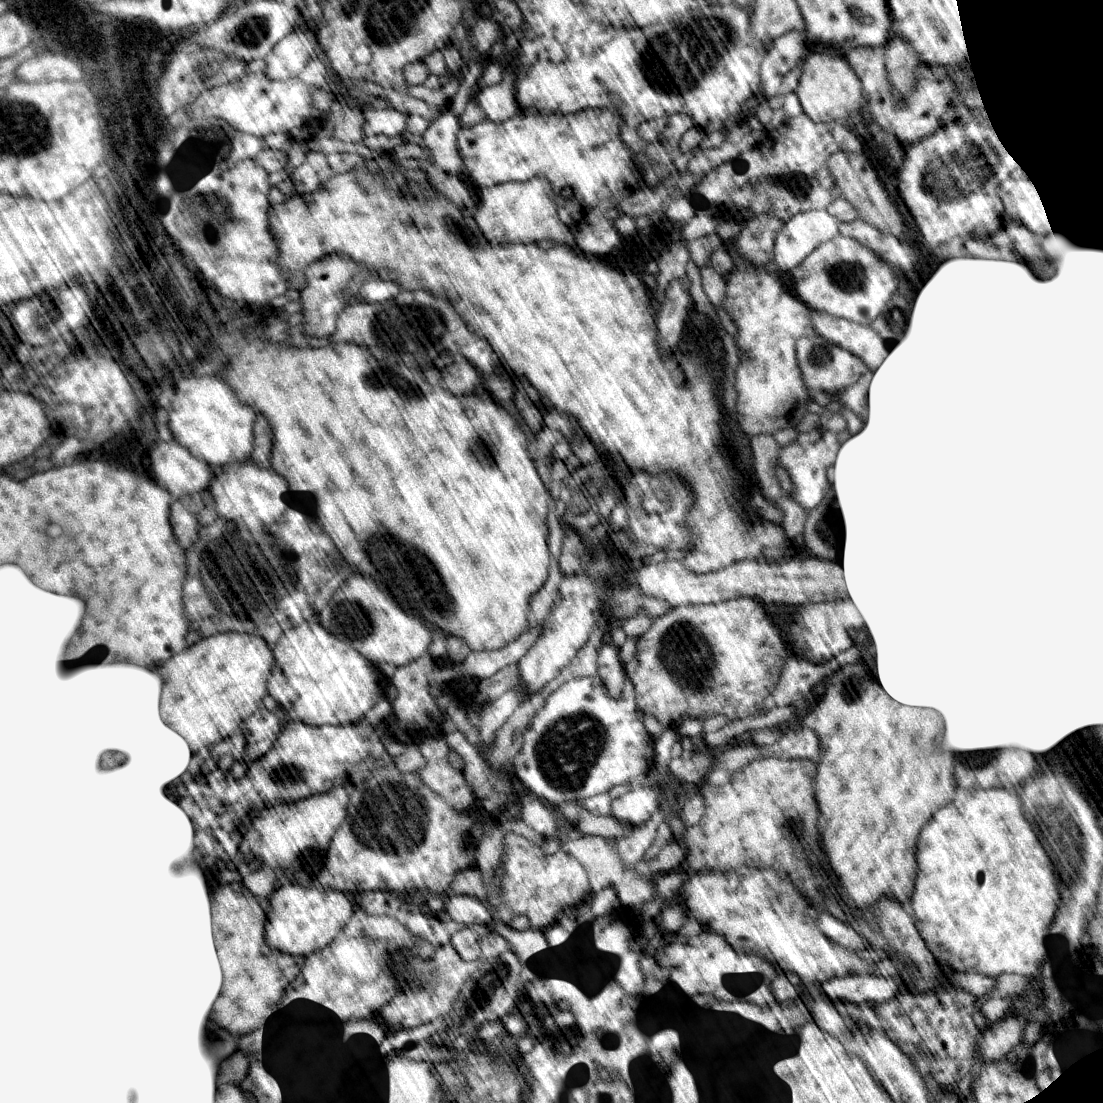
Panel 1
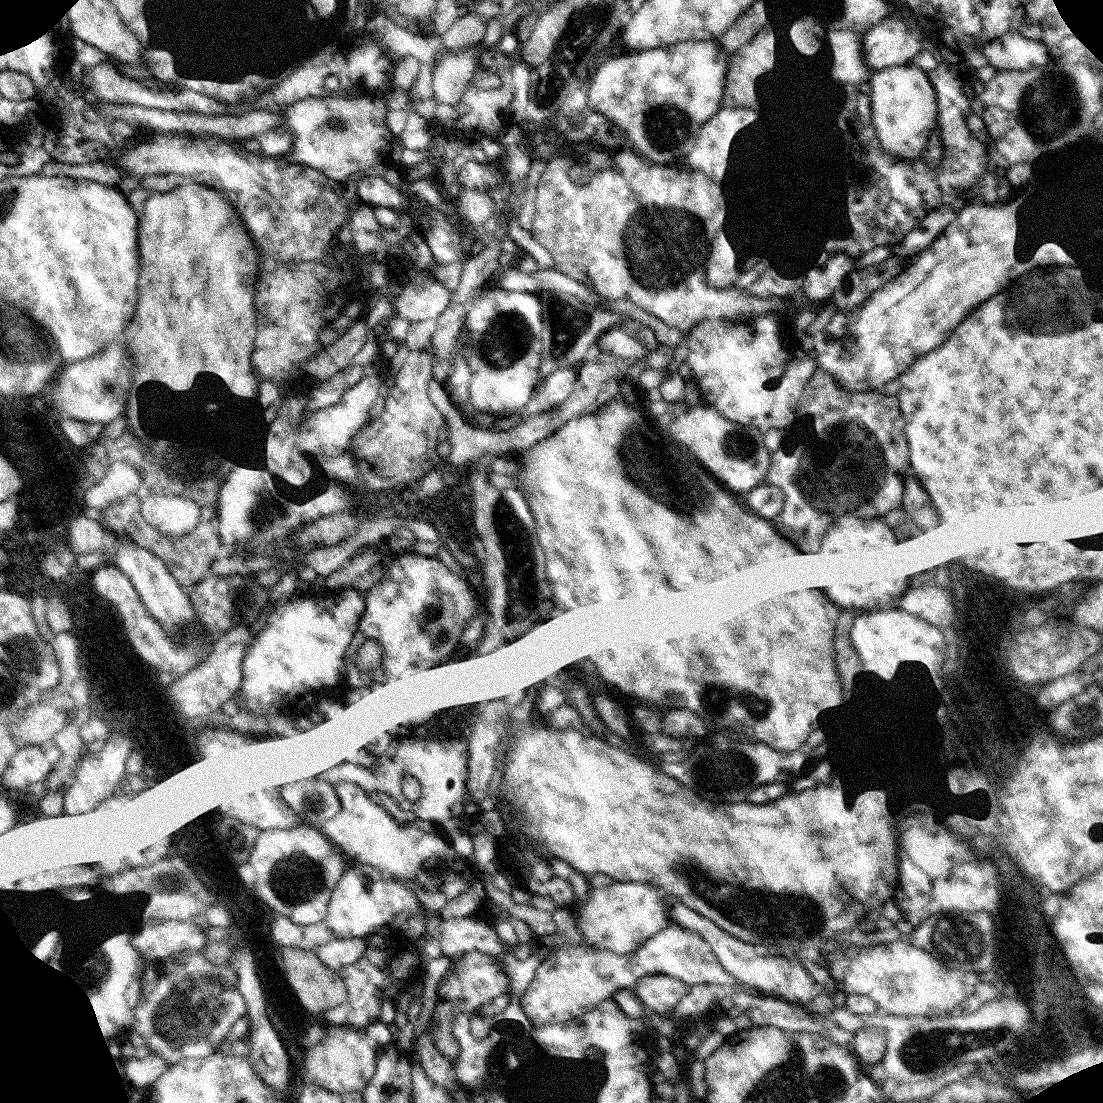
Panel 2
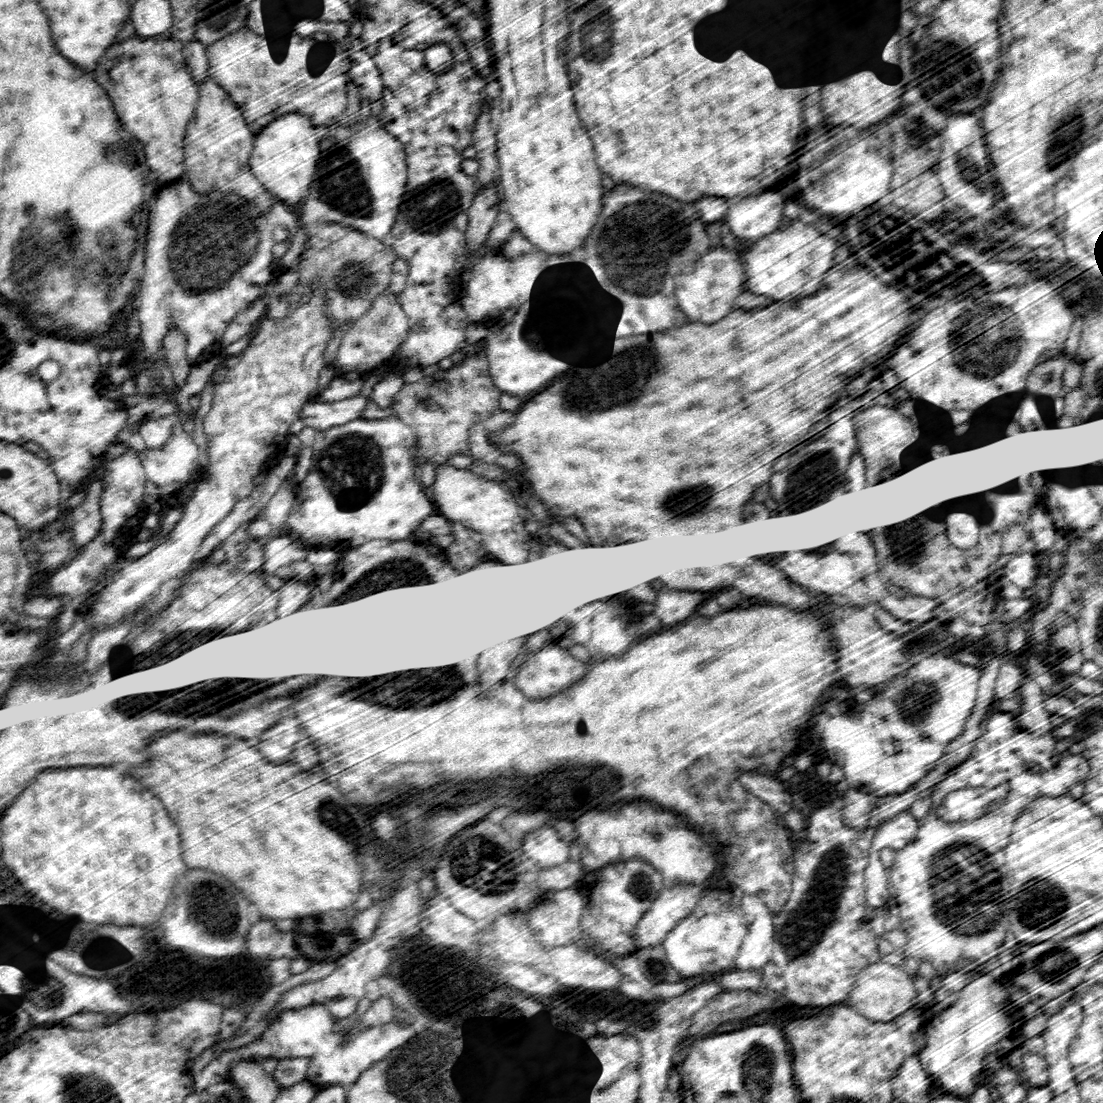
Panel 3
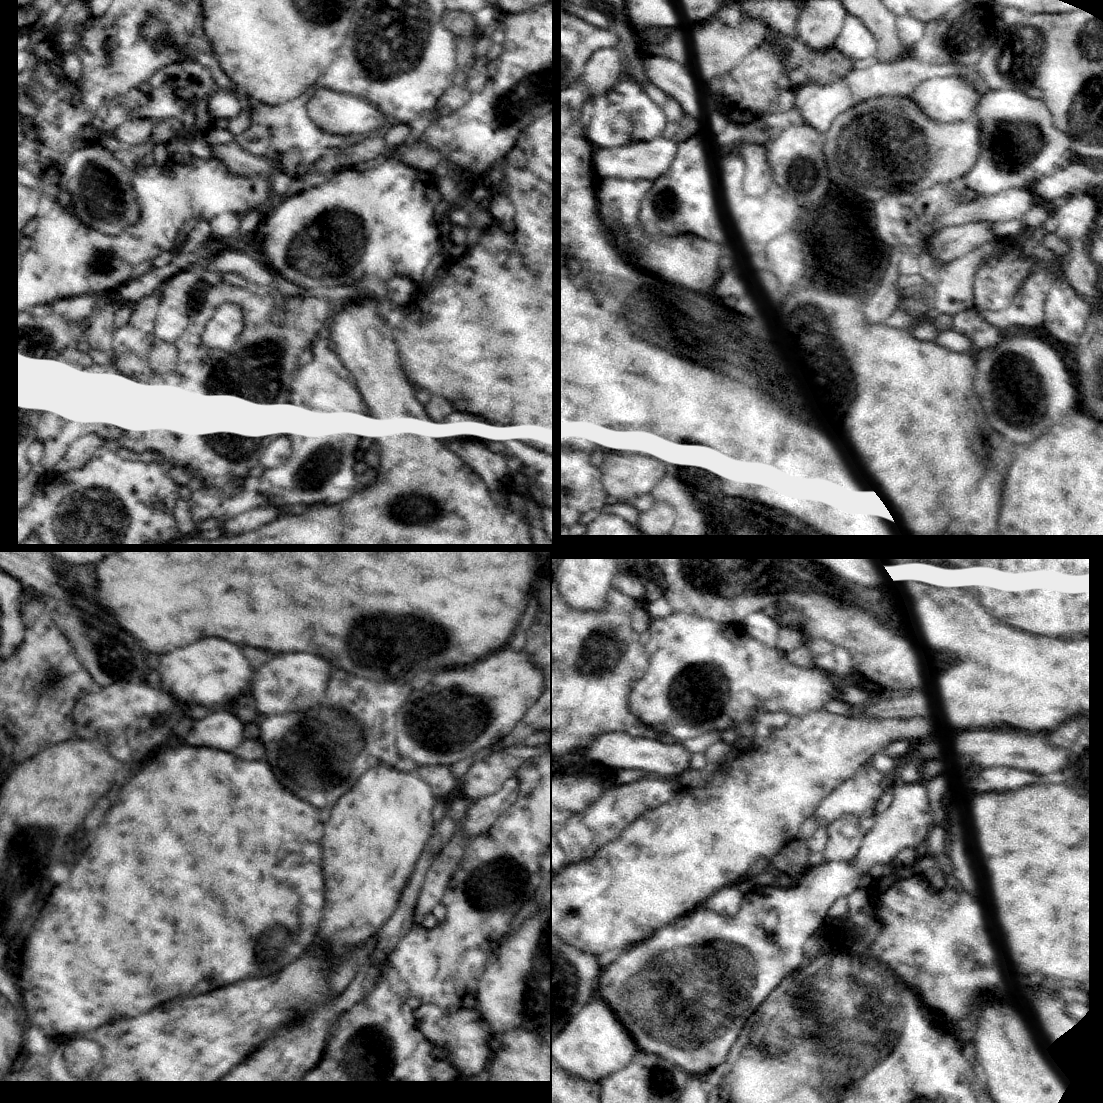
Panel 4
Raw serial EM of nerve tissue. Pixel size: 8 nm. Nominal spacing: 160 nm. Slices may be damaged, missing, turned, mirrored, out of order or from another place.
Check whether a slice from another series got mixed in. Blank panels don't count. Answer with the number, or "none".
none

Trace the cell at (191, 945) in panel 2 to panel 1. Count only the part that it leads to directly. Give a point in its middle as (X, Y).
(1018, 237)

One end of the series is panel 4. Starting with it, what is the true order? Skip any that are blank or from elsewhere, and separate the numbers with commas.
4, 3, 1, 2

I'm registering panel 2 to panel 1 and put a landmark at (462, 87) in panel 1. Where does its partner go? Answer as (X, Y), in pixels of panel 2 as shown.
(706, 1016)

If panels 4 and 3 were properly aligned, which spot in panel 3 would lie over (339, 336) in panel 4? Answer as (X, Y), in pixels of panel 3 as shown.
(861, 626)

